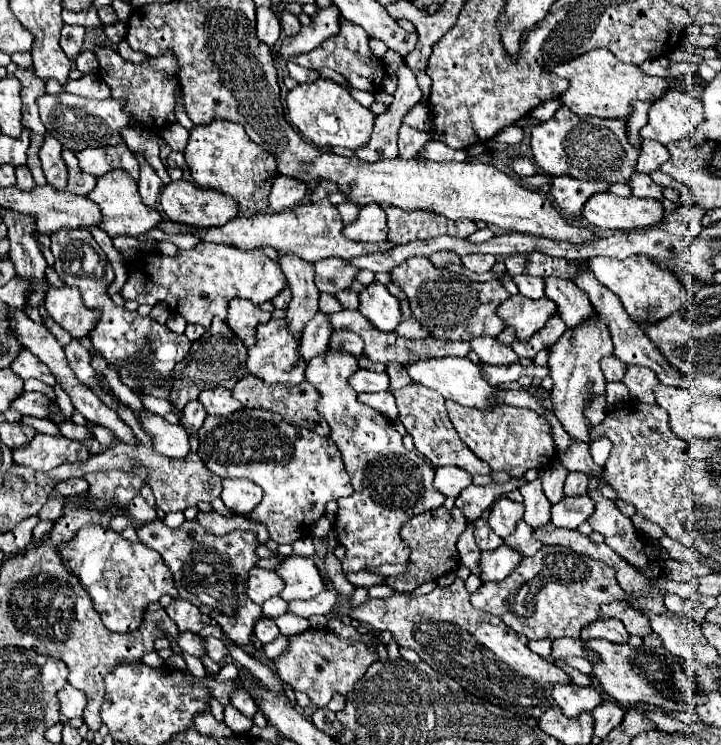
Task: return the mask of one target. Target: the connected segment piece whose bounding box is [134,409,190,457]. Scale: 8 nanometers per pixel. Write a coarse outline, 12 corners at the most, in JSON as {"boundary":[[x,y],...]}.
{"boundary":[[146,409],[134,411],[152,449],[166,457],[186,457],[182,425]]}

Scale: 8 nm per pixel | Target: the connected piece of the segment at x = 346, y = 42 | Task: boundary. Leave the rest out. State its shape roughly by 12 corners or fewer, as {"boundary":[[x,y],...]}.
{"boundary":[[342,19],[338,35],[292,61],[330,67],[356,89],[376,93],[384,63],[364,29]]}

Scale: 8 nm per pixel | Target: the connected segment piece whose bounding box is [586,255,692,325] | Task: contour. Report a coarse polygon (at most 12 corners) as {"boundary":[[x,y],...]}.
{"boundary":[[644,255],[590,257],[596,279],[636,325],[658,323],[692,297]]}

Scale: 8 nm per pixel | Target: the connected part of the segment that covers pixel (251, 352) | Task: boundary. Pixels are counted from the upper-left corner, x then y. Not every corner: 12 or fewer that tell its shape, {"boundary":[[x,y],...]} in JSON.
{"boundary":[[276,317],[256,327],[246,371],[268,385],[304,381],[298,341]]}

